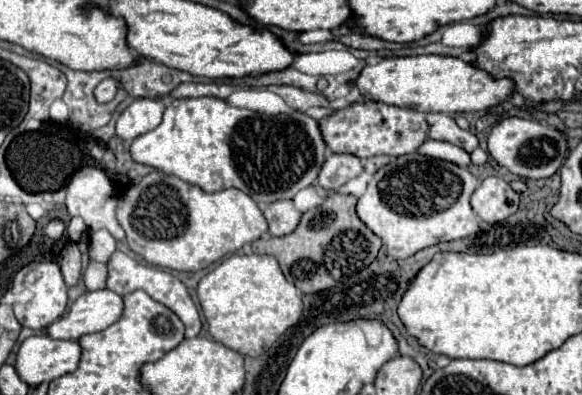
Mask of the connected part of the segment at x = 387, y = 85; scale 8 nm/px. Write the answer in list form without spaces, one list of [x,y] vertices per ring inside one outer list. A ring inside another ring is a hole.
[[[415,55],[415,57],[387,57],[375,65],[365,65],[355,79],[359,93],[367,101],[407,107],[415,111],[435,113],[469,113],[495,107],[507,101],[513,93],[511,79],[493,79],[489,73],[461,61],[459,57]]]

